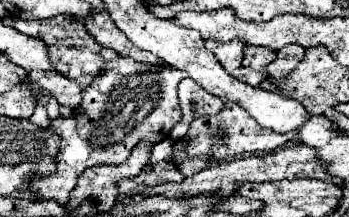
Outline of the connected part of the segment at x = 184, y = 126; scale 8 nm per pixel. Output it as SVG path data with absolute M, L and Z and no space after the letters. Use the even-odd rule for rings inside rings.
M183 79L179 83L179 101L181 101L183 119L173 127L173 139L181 139L187 133L189 125L197 117L215 115L215 113L219 113L225 107L225 103L219 97L207 93L205 89L201 89L191 79Z

